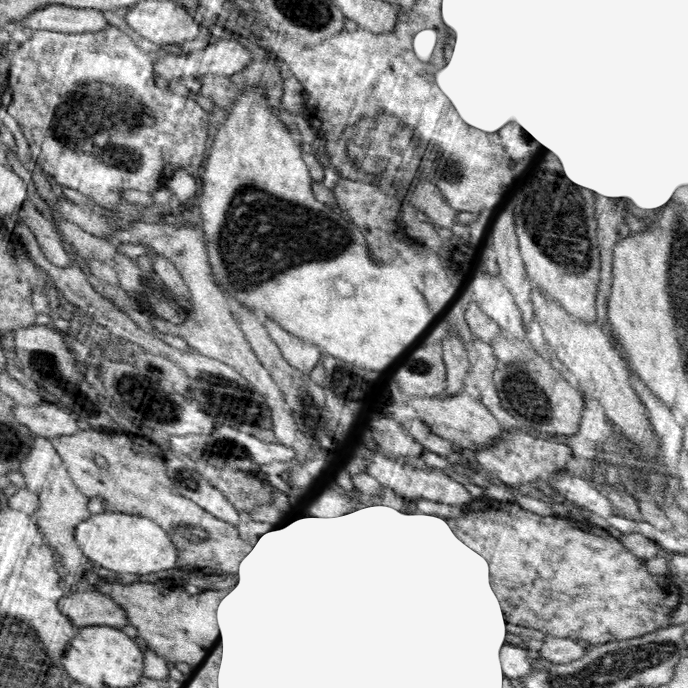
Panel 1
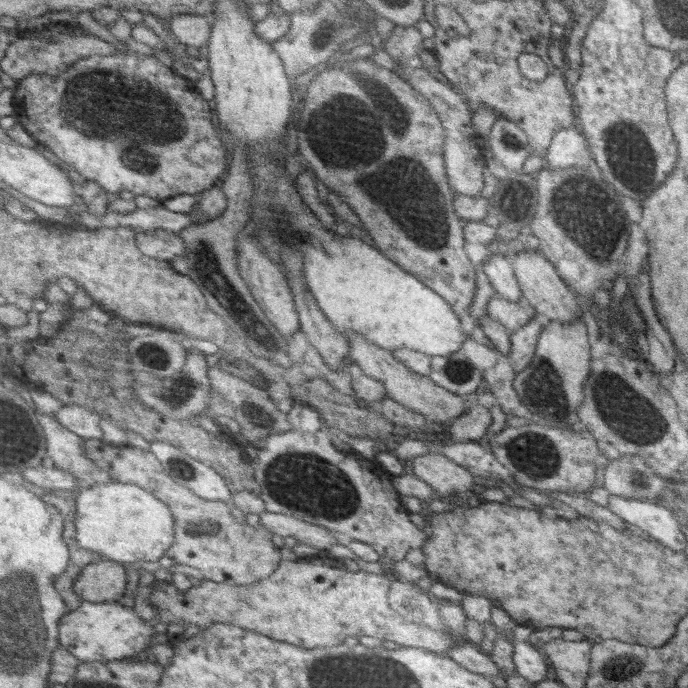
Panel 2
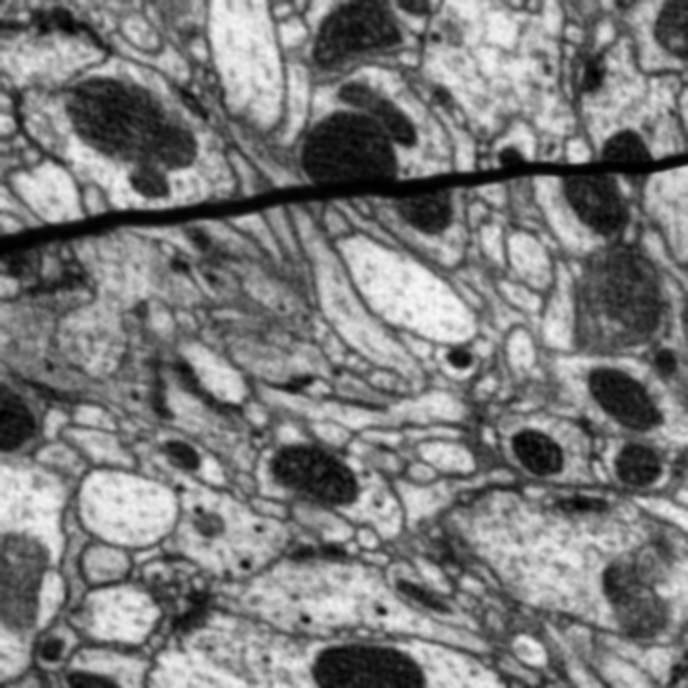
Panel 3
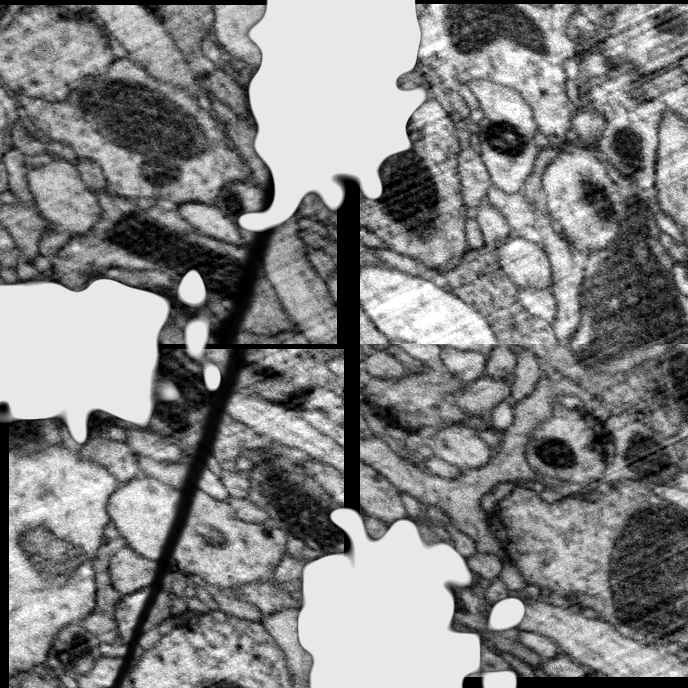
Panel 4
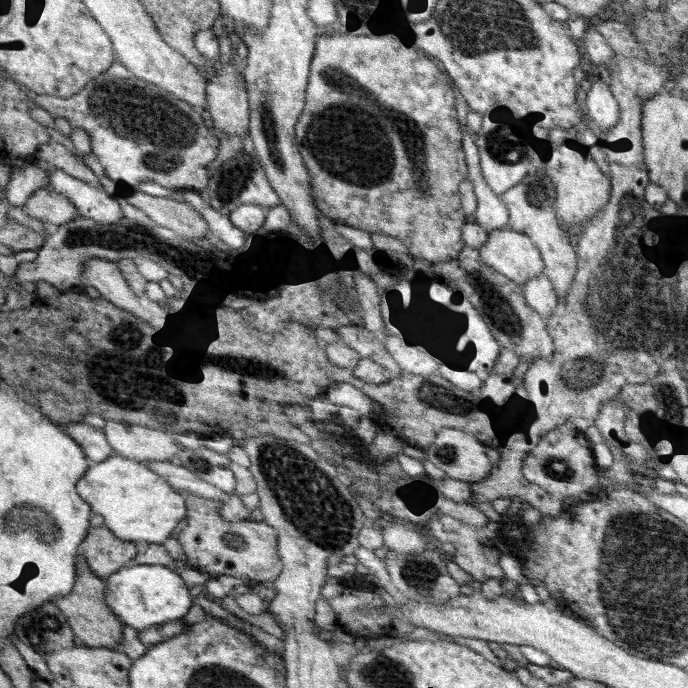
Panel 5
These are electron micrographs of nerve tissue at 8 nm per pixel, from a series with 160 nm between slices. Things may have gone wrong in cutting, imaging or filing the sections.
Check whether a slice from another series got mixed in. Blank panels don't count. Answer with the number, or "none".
none

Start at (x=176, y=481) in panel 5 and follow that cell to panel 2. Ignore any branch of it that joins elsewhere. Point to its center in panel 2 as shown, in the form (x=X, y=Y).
(x=68, y=450)

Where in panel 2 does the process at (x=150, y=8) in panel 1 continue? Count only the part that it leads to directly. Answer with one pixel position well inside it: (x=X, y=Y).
(x=194, y=30)

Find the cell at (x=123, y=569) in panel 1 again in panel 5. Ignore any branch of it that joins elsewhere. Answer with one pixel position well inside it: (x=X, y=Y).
(x=139, y=506)

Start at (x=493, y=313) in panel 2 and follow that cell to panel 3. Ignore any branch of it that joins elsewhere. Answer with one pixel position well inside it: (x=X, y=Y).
(x=518, y=295)

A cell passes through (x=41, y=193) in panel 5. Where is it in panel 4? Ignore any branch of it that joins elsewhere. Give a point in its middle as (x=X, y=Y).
(x=28, y=224)

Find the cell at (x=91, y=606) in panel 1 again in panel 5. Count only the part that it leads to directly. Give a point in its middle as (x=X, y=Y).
(x=106, y=554)

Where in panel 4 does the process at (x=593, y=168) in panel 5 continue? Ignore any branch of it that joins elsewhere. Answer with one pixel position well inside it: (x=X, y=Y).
(x=579, y=195)

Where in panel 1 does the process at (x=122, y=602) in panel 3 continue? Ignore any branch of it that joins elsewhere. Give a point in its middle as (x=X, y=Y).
(x=104, y=658)

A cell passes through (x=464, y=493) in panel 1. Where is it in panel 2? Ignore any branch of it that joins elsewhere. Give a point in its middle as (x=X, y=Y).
(x=447, y=477)

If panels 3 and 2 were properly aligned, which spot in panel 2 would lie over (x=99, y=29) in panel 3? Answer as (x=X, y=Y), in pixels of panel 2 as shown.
(x=98, y=23)

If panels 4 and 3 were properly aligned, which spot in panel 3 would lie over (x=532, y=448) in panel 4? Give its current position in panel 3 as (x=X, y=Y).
(x=522, y=453)

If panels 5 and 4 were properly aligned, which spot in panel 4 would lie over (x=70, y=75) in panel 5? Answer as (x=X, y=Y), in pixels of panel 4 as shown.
(x=75, y=83)

